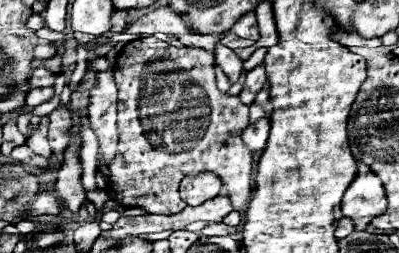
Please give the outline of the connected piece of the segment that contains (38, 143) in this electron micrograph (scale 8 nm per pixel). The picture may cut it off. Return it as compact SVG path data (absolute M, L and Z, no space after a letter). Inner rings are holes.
M47 116L41 118L41 126L37 130L33 130L33 136L27 140L27 146L39 154L39 156L45 156L49 158L51 156L51 148L49 148L49 142L47 142L47 131L49 126L49 118Z

